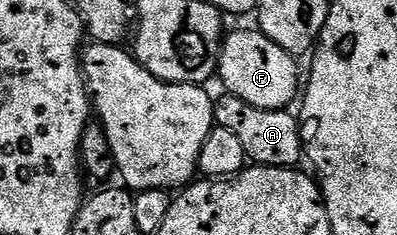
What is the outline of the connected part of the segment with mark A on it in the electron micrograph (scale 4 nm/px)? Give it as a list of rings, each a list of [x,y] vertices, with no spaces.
[[[220,94],[215,99],[215,122],[220,127],[229,129],[241,140],[248,160],[260,167],[289,167],[292,169],[300,166],[304,158],[303,138],[299,132],[298,118],[290,110],[270,111],[257,109],[236,95]]]

